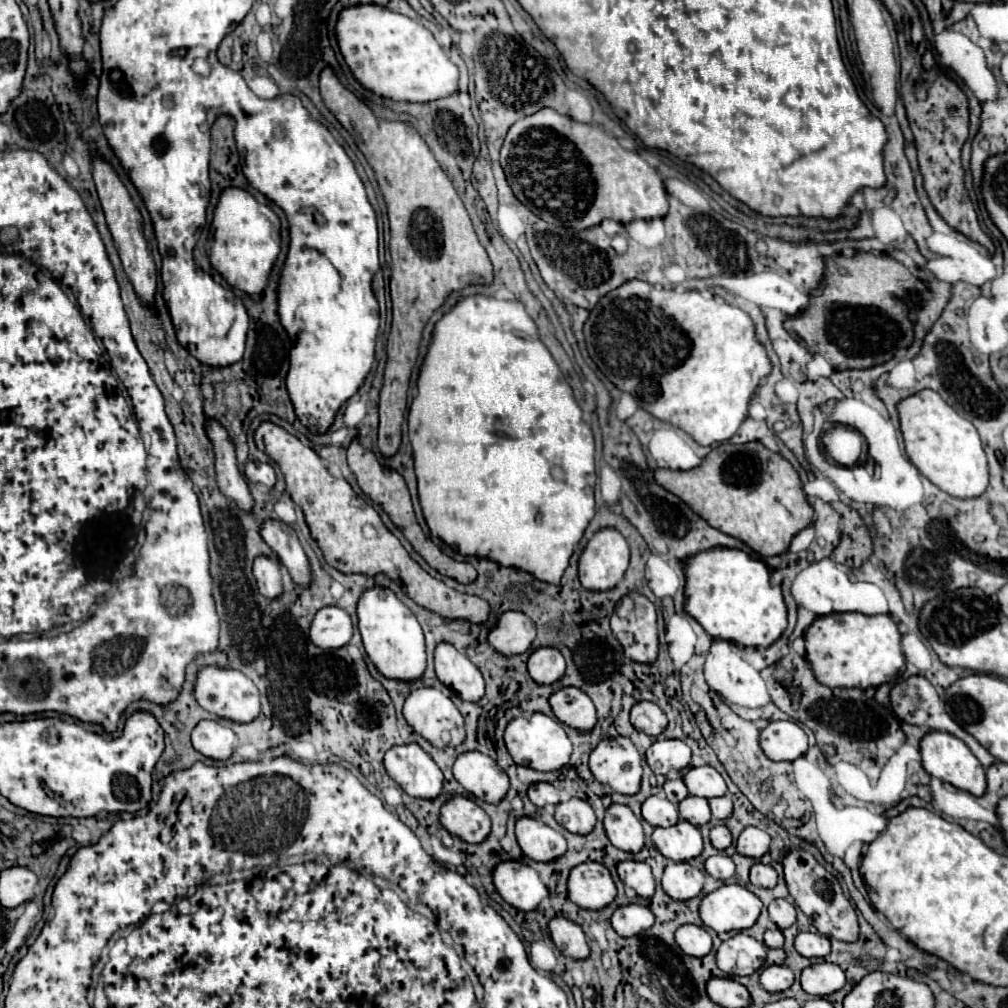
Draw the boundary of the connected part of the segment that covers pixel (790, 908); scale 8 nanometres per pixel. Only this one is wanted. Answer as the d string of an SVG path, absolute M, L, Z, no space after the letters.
M775 899L769 905L769 919L779 927L785 929L795 923L795 905L787 899Z

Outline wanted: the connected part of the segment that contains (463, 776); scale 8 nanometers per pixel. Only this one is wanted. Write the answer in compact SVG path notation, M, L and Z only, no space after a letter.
M479 751L461 753L453 765L453 775L465 791L487 803L499 803L509 789L507 773L489 755Z

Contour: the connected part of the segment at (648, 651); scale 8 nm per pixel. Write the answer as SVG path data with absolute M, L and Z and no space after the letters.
M631 591L617 603L611 615L611 631L629 659L639 663L657 659L657 613L645 595Z

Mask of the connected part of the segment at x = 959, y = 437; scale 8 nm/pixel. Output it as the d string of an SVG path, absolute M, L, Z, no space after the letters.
M923 389L897 405L905 451L911 463L941 491L959 497L981 497L989 487L989 463L973 423L963 419L939 393Z

